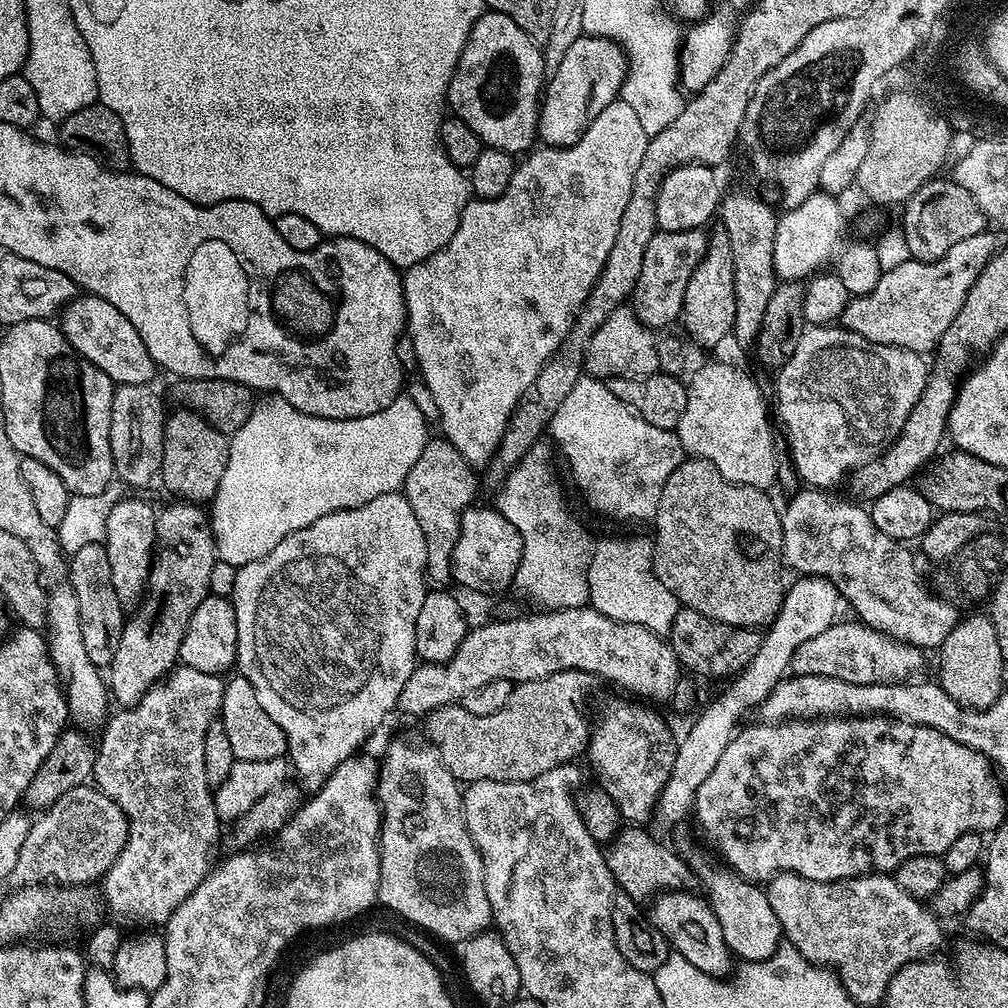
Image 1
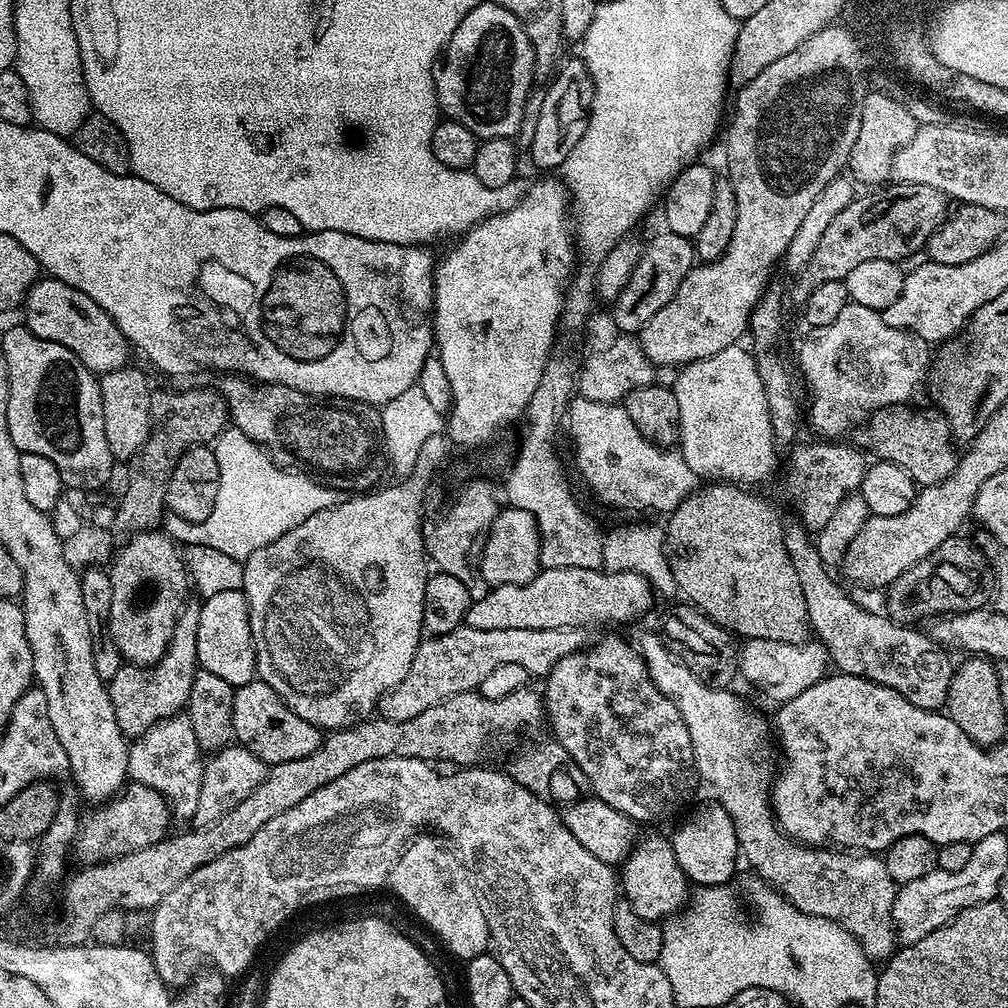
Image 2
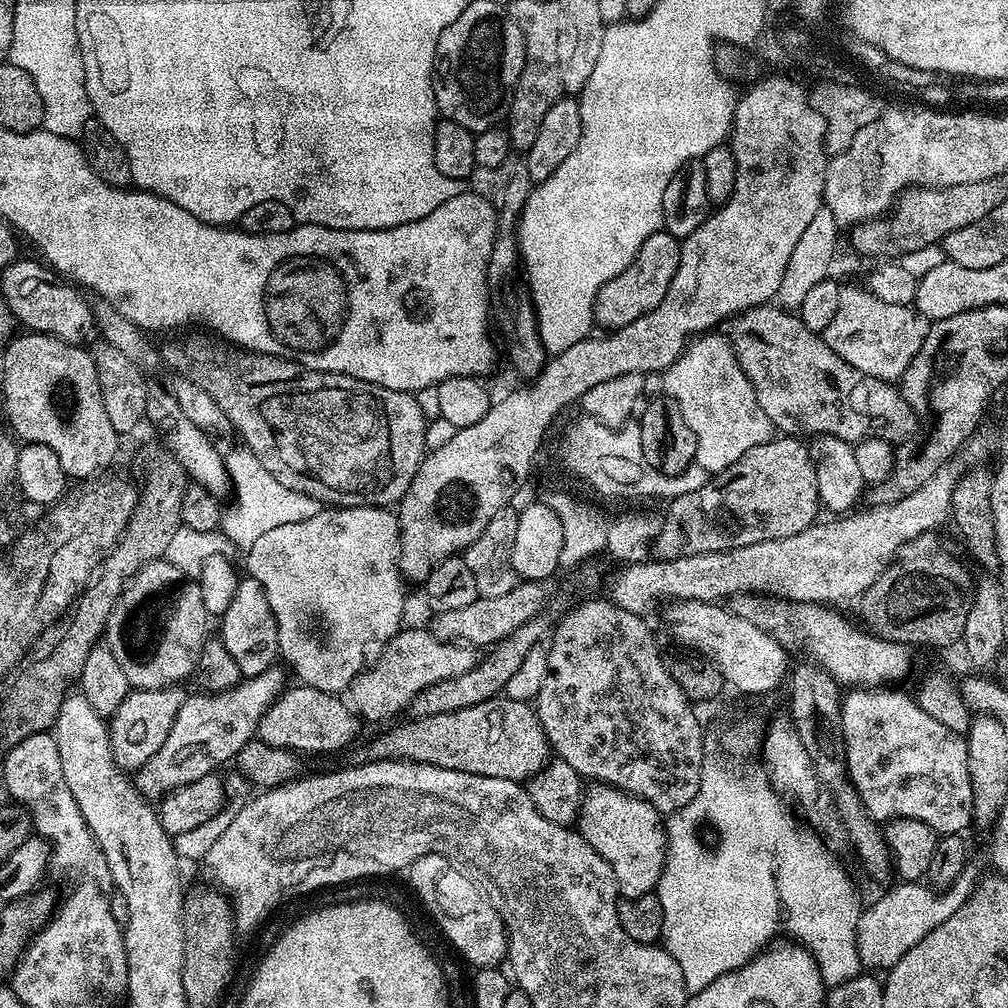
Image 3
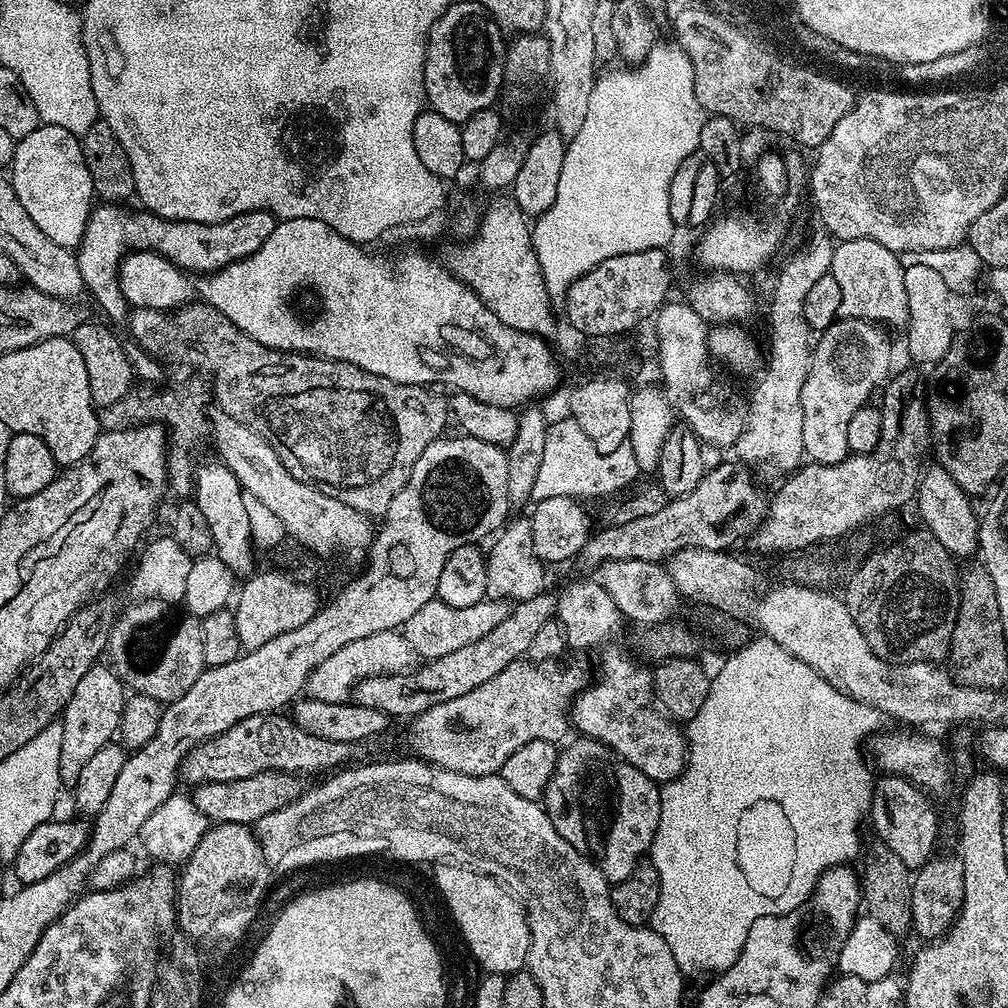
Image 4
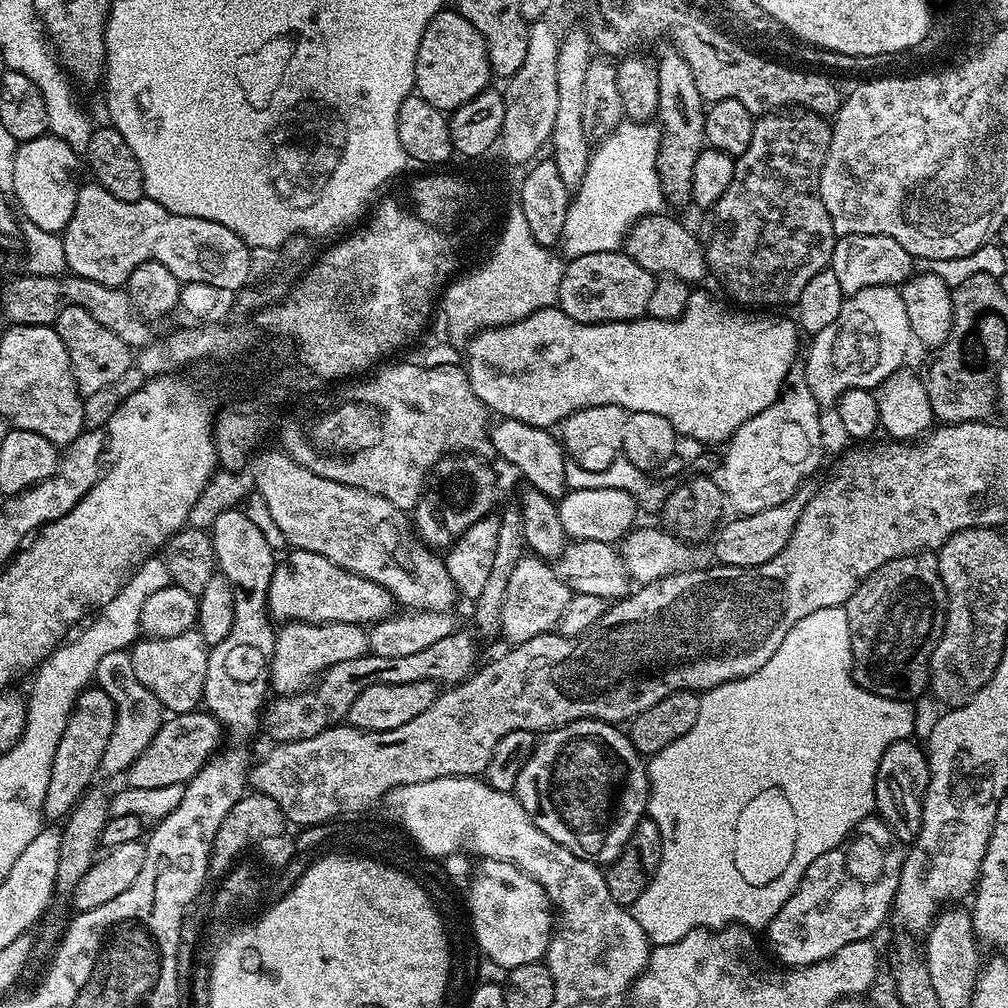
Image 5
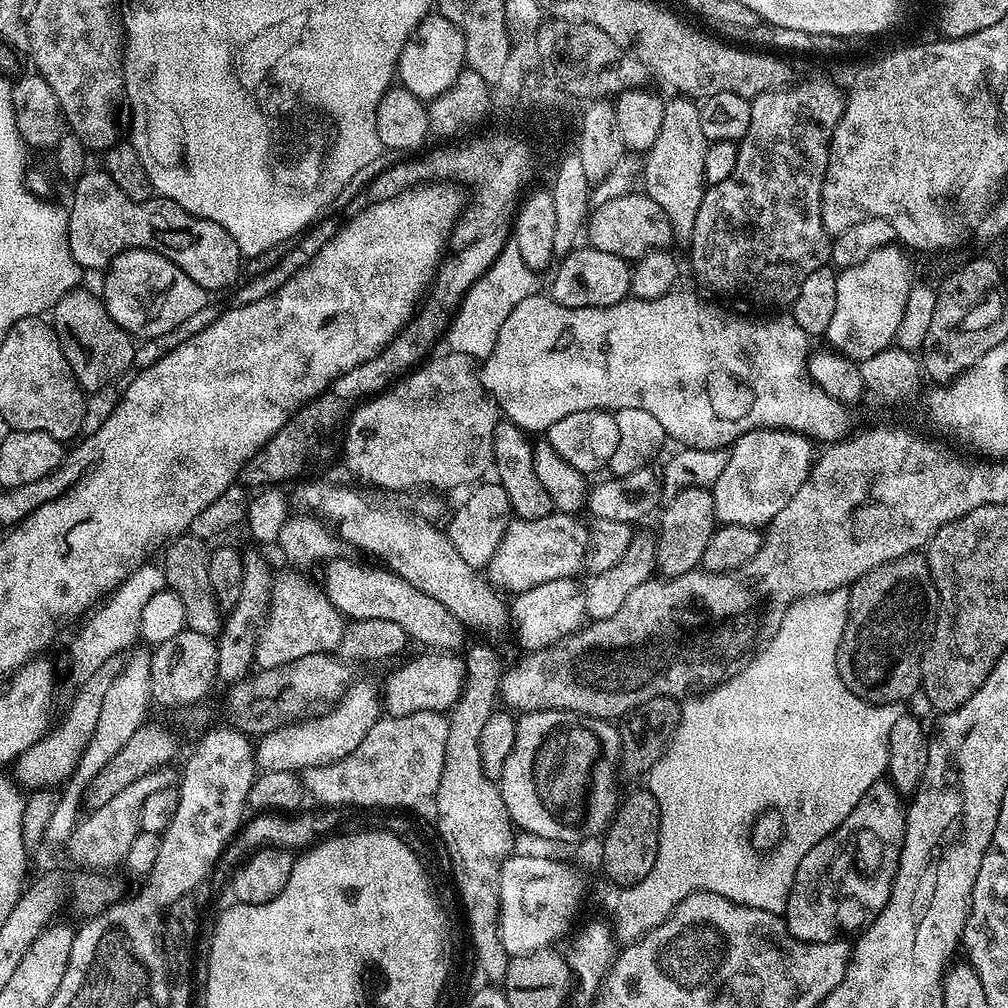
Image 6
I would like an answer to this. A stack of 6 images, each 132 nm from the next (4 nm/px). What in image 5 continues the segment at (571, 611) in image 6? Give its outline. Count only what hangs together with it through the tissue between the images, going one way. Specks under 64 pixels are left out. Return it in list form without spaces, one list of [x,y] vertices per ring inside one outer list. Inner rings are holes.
[[[533,554],[521,556],[506,582],[506,594],[502,598],[500,631],[503,639],[508,639],[507,643],[515,646],[553,631],[559,625],[562,610],[566,610],[566,602],[570,602],[573,595],[572,589],[560,581],[551,563]]]

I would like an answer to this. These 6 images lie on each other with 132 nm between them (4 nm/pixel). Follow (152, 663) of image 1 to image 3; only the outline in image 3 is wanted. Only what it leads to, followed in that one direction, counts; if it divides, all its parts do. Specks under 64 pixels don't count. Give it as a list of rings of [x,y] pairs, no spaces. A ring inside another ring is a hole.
[[[180,686],[159,688],[158,690],[129,691],[128,697],[114,710],[107,721],[108,737],[114,754],[114,762],[125,772],[135,774],[142,765],[166,742],[166,734],[170,734],[170,726],[174,726],[174,718],[178,718],[178,710],[182,710],[186,699],[185,689]]]

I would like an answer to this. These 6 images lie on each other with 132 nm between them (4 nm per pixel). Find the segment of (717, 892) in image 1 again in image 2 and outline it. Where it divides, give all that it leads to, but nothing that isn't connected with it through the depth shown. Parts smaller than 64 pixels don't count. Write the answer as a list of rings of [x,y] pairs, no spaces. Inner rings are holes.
[[[710,800],[693,808],[692,812],[677,826],[670,839],[674,856],[691,883],[699,887],[723,887],[736,870],[740,860],[737,831],[733,820],[719,801]]]

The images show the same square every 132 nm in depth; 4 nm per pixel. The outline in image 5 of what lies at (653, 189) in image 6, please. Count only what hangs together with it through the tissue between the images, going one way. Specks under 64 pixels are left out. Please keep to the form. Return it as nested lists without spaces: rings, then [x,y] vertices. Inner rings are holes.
[[[667,46],[660,52],[658,70],[658,127],[662,133],[656,169],[667,203],[688,204],[692,199],[694,162],[698,162],[704,143],[704,113],[706,102],[694,86],[693,75],[676,47]]]

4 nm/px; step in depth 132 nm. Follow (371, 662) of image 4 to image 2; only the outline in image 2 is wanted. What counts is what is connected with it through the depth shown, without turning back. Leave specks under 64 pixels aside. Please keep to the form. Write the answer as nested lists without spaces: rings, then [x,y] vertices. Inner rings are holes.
[[[461,626],[450,634],[421,639],[414,654],[414,662],[410,662],[410,674],[406,674],[406,678],[402,678],[402,682],[398,682],[394,690],[390,690],[380,699],[379,719],[406,722],[406,718],[414,718],[422,714],[422,710],[430,710],[430,706],[454,694],[479,689],[482,678],[486,678],[490,670],[503,666],[506,662],[518,662],[529,677],[547,677],[548,671],[558,662],[562,662],[566,654],[579,652],[585,647],[586,640],[582,633],[580,628],[474,630]]]

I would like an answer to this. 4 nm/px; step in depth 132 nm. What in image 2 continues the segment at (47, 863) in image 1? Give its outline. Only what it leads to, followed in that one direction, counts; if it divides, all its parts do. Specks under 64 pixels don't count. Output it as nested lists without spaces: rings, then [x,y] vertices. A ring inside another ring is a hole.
[[[133,783],[127,790],[121,791],[115,798],[101,803],[93,812],[84,812],[80,822],[80,832],[76,836],[74,845],[74,856],[81,861],[81,865],[98,864],[101,860],[112,860],[116,856],[125,856],[127,852],[134,850],[142,850],[148,848],[152,844],[158,843],[169,835],[168,816],[170,817],[170,805],[162,794],[158,794],[158,790],[154,790],[150,786],[142,786]]]

